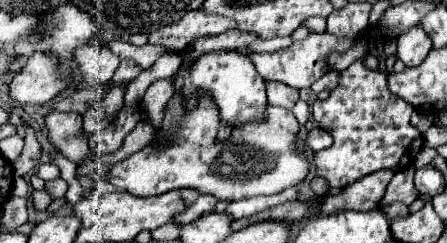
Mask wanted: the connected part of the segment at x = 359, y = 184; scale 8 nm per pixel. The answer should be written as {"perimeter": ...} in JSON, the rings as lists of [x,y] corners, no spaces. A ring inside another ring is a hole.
{"perimeter":[[[388,169],[376,171],[372,175],[362,177],[354,185],[342,189],[340,193],[326,195],[320,205],[320,215],[330,215],[338,209],[356,209],[356,211],[378,209],[392,175],[394,171]]]}

